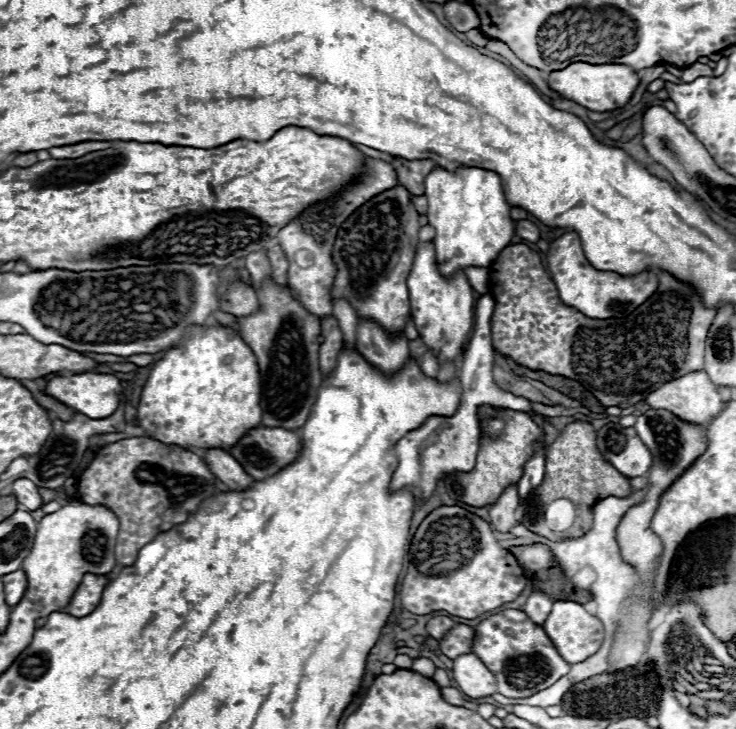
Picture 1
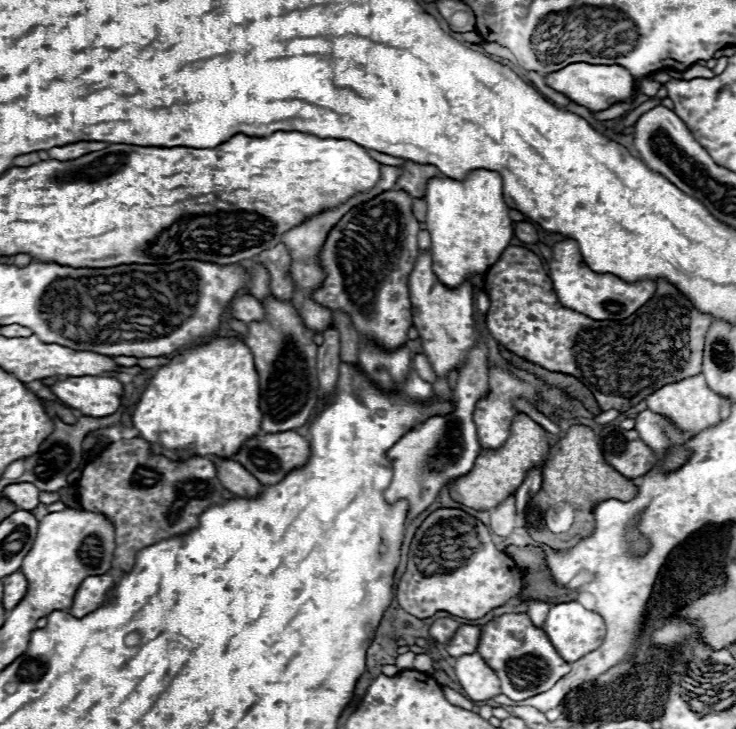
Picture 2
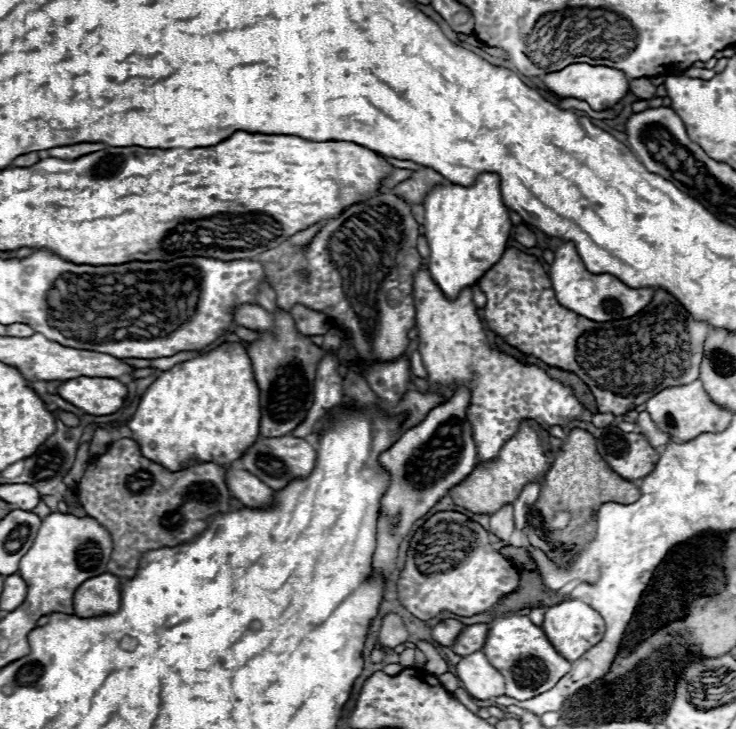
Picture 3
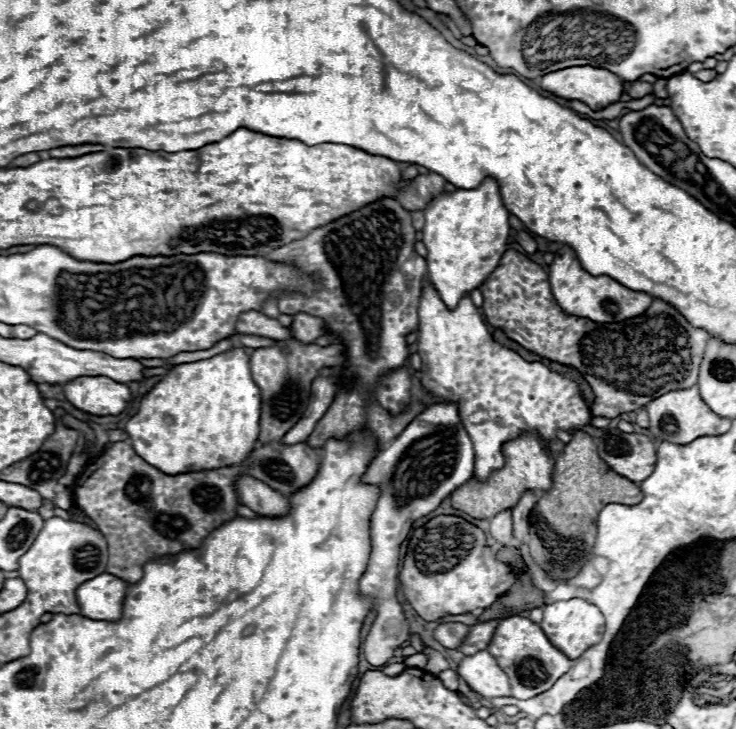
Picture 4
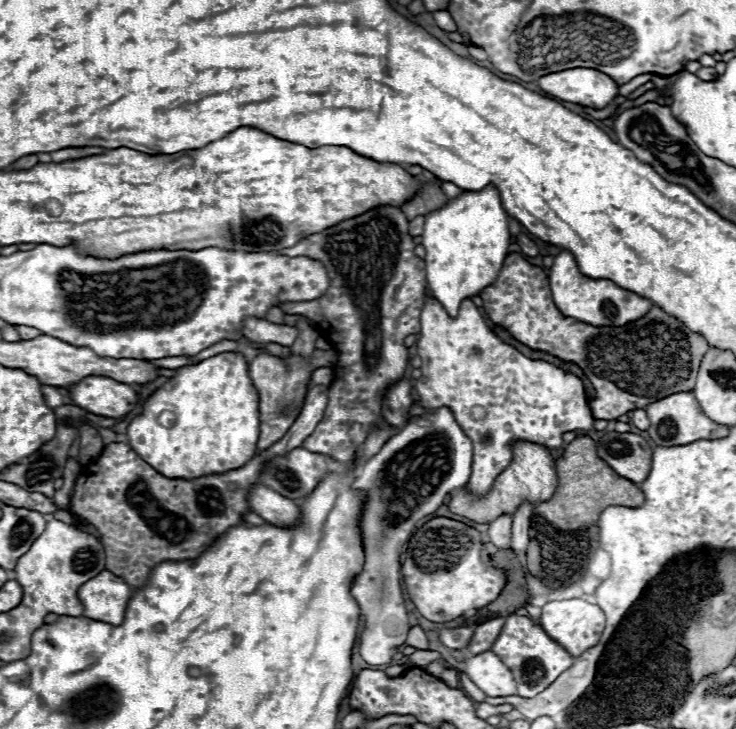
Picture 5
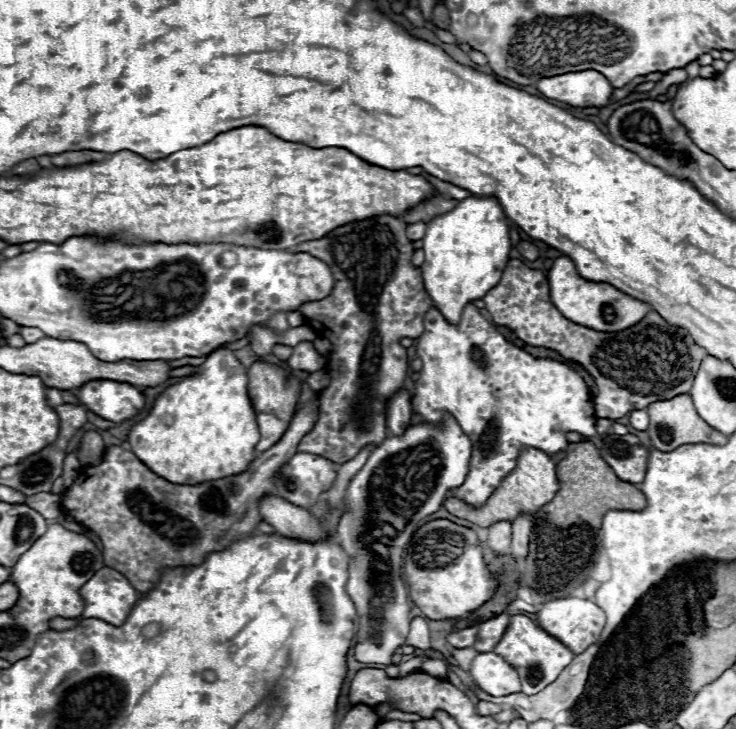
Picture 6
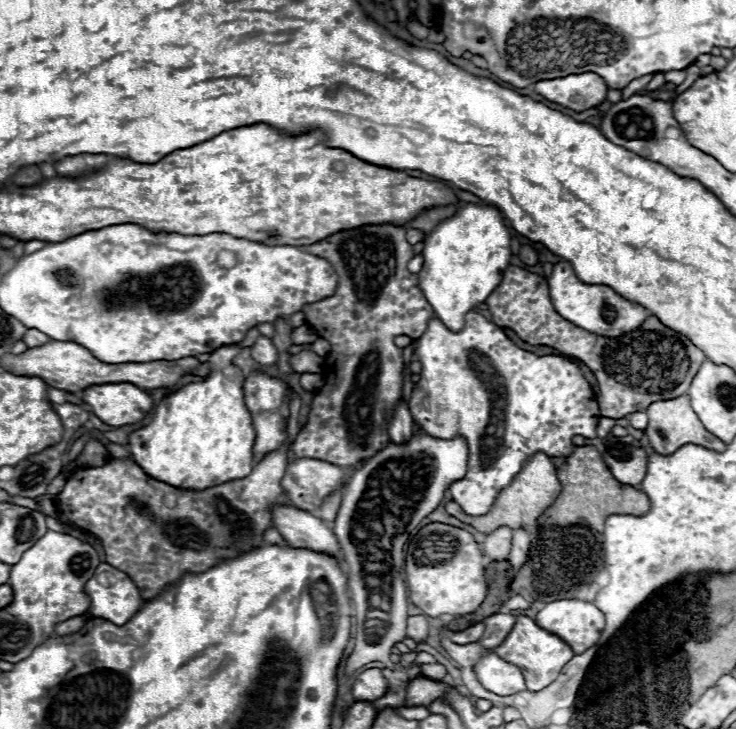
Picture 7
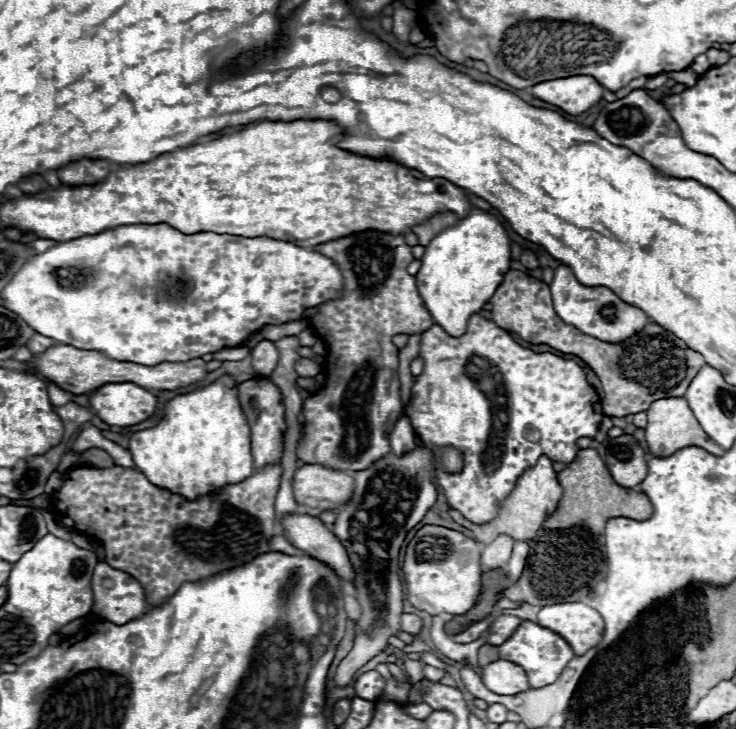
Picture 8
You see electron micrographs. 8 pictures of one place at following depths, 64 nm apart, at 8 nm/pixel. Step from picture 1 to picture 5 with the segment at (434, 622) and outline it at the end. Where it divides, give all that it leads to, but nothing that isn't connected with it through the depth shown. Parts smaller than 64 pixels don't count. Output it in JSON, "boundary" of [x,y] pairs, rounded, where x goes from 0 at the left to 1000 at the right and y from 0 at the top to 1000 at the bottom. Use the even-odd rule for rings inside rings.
{"boundary":[[[628,859],[628,861],[614,861],[614,864],[601,864],[598,878],[603,886],[625,892],[625,889],[636,886],[636,881],[641,878],[641,870],[644,870],[644,861]]]}

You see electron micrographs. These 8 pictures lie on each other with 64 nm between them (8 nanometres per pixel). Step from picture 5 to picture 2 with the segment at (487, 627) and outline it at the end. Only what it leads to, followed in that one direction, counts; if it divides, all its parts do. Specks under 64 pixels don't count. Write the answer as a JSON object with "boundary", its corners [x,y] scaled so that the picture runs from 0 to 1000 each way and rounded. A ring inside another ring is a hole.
{"boundary":[[[628,856],[620,870],[614,872],[614,878],[606,883],[606,894],[611,900],[630,900],[630,897],[641,897],[649,889],[652,881],[652,870],[655,870],[655,859],[636,859]]]}

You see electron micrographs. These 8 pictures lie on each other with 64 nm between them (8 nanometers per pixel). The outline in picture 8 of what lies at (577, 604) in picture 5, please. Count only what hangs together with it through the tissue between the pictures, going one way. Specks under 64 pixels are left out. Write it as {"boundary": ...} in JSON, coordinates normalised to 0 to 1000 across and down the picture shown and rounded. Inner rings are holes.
{"boundary":[[[791,826],[739,831],[731,840],[731,853],[734,859],[755,864],[755,870],[766,870],[777,892],[783,892],[783,900],[807,889],[818,878],[821,867],[818,845]]]}

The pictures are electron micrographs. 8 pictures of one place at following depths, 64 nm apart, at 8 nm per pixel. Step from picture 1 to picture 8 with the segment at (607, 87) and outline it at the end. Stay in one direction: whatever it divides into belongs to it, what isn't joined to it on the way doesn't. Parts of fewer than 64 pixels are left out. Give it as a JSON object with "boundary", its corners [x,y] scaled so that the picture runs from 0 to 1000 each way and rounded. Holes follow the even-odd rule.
{"boundary":[[[772,104],[723,118],[726,134],[758,145],[777,159],[785,159],[813,143],[818,126],[821,121],[804,104]]]}

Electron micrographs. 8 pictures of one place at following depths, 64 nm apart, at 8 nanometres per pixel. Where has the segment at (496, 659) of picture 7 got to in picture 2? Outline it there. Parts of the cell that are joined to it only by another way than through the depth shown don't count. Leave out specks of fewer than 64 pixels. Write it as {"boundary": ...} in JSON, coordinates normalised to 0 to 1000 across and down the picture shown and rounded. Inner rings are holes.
{"boundary":[[[649,894],[625,900],[620,905],[617,919],[620,919],[620,933],[625,936],[628,947],[639,960],[663,960],[682,952],[679,930]]]}

